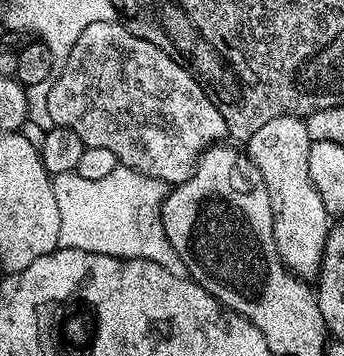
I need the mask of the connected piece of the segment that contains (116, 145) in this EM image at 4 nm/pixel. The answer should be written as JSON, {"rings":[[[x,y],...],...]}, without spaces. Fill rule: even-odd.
{"rings":[[[114,20],[96,22],[92,26],[88,26],[88,30],[84,30],[84,34],[80,34],[80,38],[76,38],[76,46],[72,46],[72,54],[64,57],[66,65],[63,68],[61,65],[60,71],[53,77],[50,85],[48,114],[52,114],[52,122],[55,126],[76,130],[76,134],[80,134],[80,138],[86,143],[86,147],[112,150],[112,154],[116,154],[121,167],[131,168],[140,174],[151,176],[154,180],[162,180],[168,186],[180,185],[194,173],[195,166],[198,165],[198,161],[202,159],[202,153],[207,148],[215,147],[219,142],[225,141],[222,139],[228,135],[226,123],[218,107],[210,101],[210,96],[198,85],[198,79],[190,73],[189,68],[179,64],[173,56],[169,56],[164,50],[160,50],[155,44],[139,36],[127,25],[126,29],[124,25],[118,23]]]}

